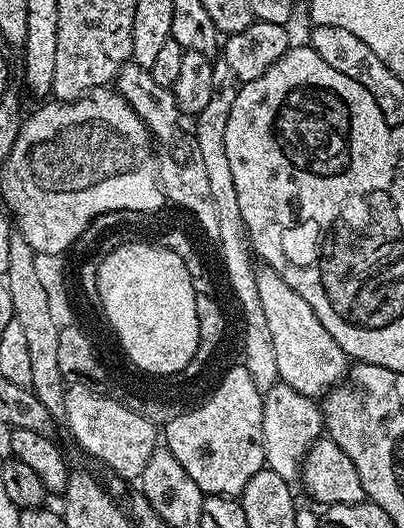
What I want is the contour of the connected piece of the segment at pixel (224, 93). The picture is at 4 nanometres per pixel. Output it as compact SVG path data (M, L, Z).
M219 58L214 61L215 69L213 78L215 79L215 89L213 98L205 105L205 110L201 110L199 115L194 117L195 124L195 148L199 151L198 163L209 174L209 190L213 193L213 210L216 214L214 231L219 231L219 256L223 259L223 272L227 275L227 284L235 291L235 296L239 299L239 308L243 311L243 320L247 325L243 328L243 356L241 362L249 370L253 382L259 392L269 391L279 380L277 370L277 354L273 351L273 338L269 334L269 322L265 322L265 310L261 310L261 298L257 298L257 282L255 281L255 268L251 260L253 254L249 249L249 242L245 237L243 219L241 218L241 206L237 206L237 185L233 183L233 173L229 170L229 157L225 155L225 126L229 123L229 110L235 101L237 84L233 70L229 70L227 63Z

